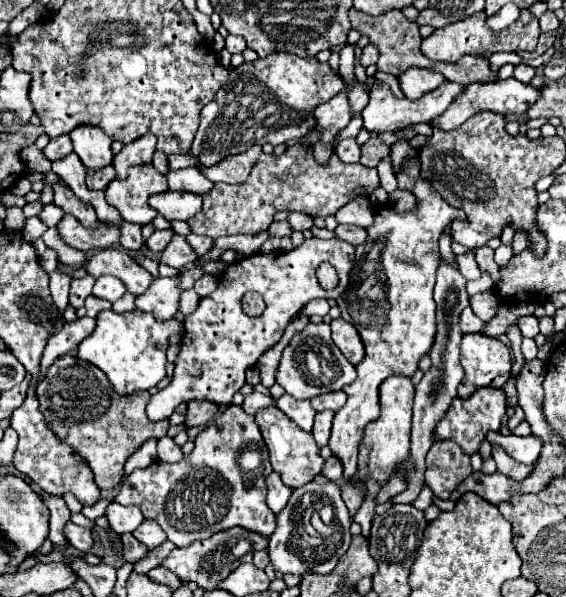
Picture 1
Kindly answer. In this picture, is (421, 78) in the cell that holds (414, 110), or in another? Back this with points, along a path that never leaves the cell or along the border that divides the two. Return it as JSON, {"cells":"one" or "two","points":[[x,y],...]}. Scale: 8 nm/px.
{"cells":"two","points":[[404,98],[409,100],[420,99],[422,95],[425,95],[430,91],[434,91],[436,87],[441,86],[441,84],[445,83],[447,80]]}

